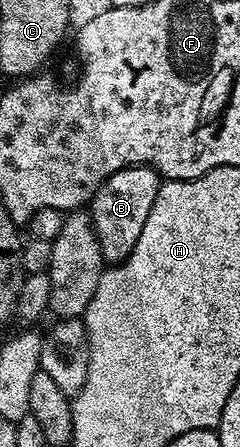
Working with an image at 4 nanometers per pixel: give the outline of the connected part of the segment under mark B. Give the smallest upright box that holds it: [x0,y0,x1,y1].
[91,164,162,265]

